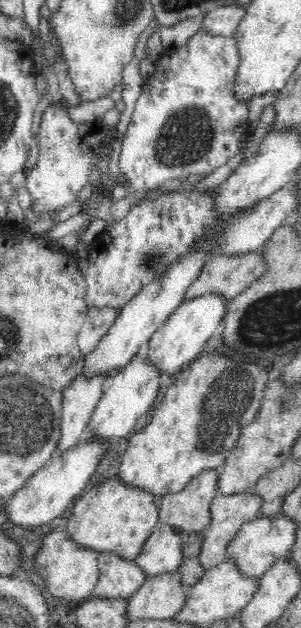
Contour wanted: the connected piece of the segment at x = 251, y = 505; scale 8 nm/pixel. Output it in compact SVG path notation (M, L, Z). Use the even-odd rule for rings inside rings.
M255 492L230 493L230 495L219 494L211 503L211 521L208 529L205 529L205 540L201 545L201 553L197 559L205 567L209 568L220 565L228 558L228 547L233 537L240 531L246 521L256 519L261 513L263 499Z

